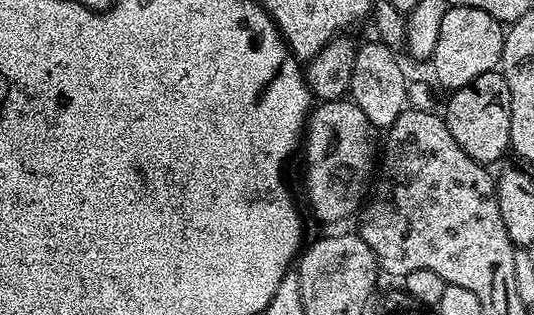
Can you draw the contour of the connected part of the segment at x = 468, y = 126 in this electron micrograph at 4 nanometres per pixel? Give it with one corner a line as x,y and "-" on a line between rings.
501,72
476,75
472,83
453,90
449,97
444,116
448,131
452,131
452,139
464,147
464,155
476,159
481,165
493,166
493,161
500,160
510,149
512,127
512,99

